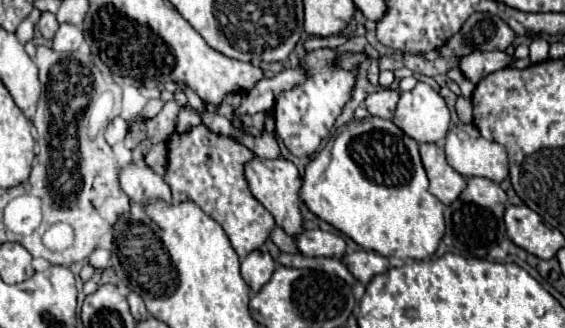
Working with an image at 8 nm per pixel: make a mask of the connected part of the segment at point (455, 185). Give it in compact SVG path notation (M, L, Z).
M420 144L418 148L420 148L424 170L426 170L428 180L430 180L428 190L442 204L452 204L466 186L464 176L448 166L444 150L438 144Z

